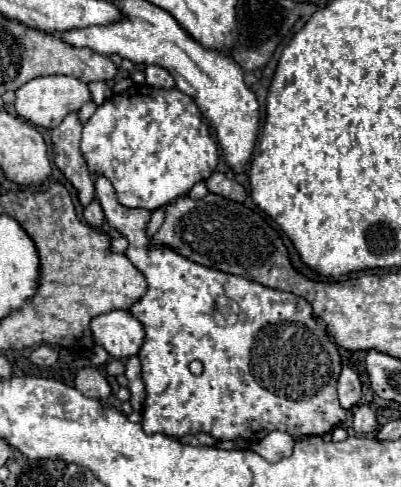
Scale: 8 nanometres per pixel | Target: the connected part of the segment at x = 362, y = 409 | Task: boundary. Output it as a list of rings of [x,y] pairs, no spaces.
[[[359,405],[353,413],[353,431],[357,435],[367,435],[377,431],[379,423],[377,423],[377,415],[375,411],[371,411],[369,405]]]

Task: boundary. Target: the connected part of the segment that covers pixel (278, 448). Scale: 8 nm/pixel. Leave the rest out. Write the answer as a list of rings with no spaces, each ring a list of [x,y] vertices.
[[[271,431],[261,441],[257,441],[251,449],[259,453],[269,463],[277,463],[283,457],[289,457],[293,453],[295,439],[283,431]]]

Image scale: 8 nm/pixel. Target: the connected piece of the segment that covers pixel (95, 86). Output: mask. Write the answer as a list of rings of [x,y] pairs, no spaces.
[[[103,81],[89,83],[87,87],[89,87],[89,91],[91,91],[91,99],[93,99],[97,105],[105,103],[105,101],[111,97],[111,89],[109,89],[109,87],[107,87],[107,83],[103,83]]]

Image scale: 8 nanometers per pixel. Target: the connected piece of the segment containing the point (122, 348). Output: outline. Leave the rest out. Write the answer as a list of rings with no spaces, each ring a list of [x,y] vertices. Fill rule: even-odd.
[[[109,311],[91,321],[93,339],[115,359],[125,359],[137,355],[145,329],[139,319],[135,319],[129,311]]]

